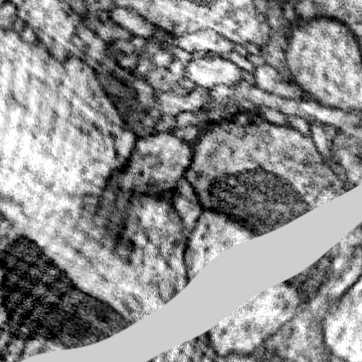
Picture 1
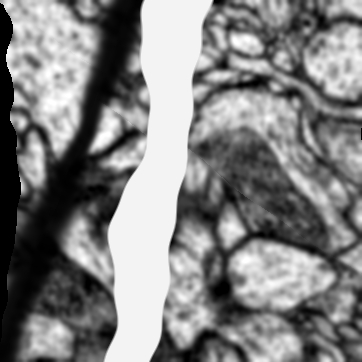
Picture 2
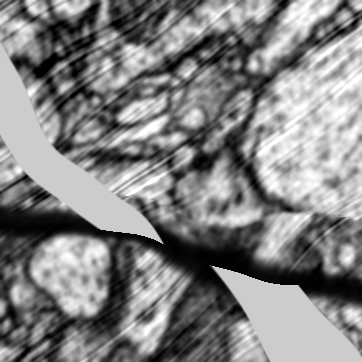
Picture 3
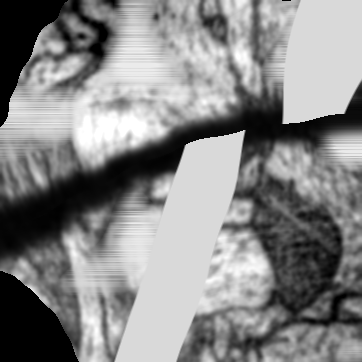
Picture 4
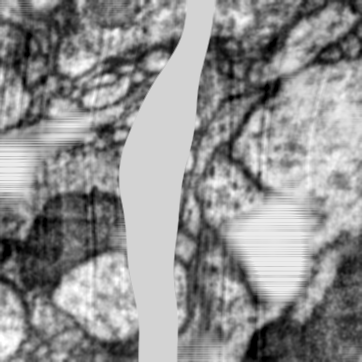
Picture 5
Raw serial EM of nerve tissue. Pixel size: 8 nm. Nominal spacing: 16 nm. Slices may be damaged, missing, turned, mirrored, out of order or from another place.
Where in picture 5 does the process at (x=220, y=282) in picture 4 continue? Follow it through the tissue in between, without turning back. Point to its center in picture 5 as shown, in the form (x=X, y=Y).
(x=107, y=295)

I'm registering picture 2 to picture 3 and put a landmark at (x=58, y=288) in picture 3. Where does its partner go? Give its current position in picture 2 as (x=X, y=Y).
(x=298, y=291)

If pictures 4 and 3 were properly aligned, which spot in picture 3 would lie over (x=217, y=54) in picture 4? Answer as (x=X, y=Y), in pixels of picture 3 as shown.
(x=310, y=56)

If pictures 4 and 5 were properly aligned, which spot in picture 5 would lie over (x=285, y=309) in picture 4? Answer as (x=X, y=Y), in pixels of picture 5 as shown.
(x=33, y=290)

